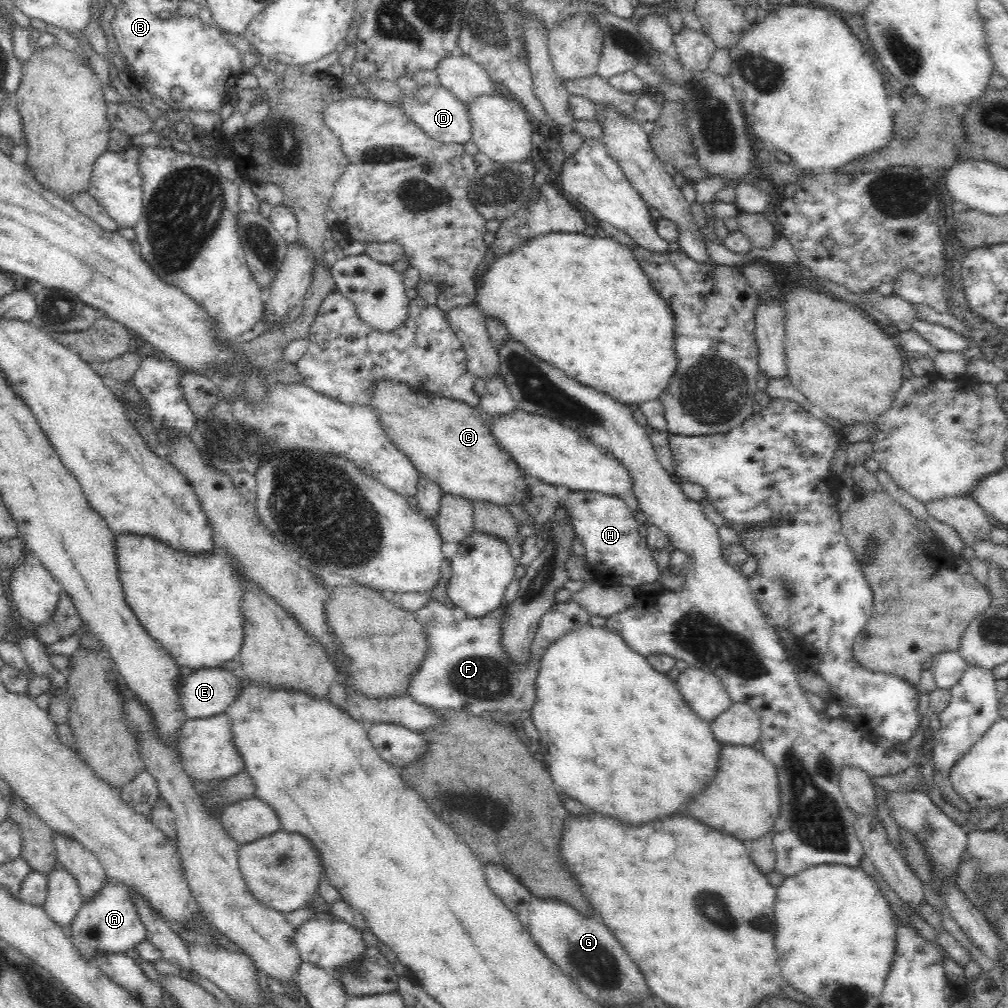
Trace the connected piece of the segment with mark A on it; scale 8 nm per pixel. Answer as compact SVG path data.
M104 880L98 894L85 900L73 919L69 932L73 945L80 954L88 957L92 956L96 950L97 952L124 953L128 950L132 951L140 940L147 938L146 925L140 919L140 913L136 909L133 898L134 895L127 886Z

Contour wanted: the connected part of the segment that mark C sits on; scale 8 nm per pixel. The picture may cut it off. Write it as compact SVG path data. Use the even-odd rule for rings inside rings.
M380 381L372 390L371 396L373 396L373 409L379 414L380 424L384 433L388 435L390 440L394 442L394 445L398 447L406 456L412 461L412 464L419 470L420 474L426 475L432 482L435 482L440 488L443 494L451 494L454 496L461 496L462 498L471 501L482 501L492 503L493 505L510 506L510 504L517 504L525 508L523 504L529 497L529 486L526 483L526 474L517 464L514 459L506 452L494 437L492 437L492 430L488 425L488 421L482 419L482 414L476 410L476 407L470 407L464 405L460 401L452 401L444 397L434 397L432 395L424 395L424 393L416 393L412 389L408 389L408 385L404 383L386 382Z

